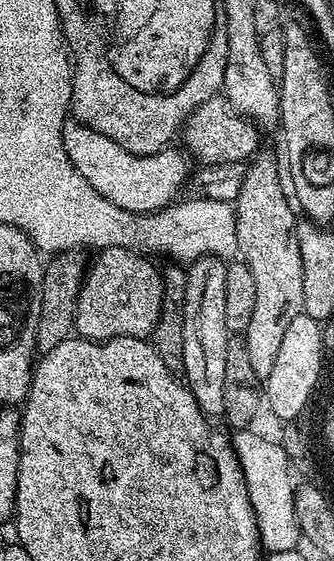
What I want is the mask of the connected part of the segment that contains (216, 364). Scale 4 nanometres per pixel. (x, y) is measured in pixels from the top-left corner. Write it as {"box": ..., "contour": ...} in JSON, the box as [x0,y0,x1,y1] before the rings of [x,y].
{"box":[182,256,231,418],"contour":[[[204,256],[192,261],[185,275],[183,354],[186,359],[182,371],[189,391],[211,418],[220,417],[224,412],[225,357],[231,335],[224,317],[226,270],[226,263],[218,257]]]}

